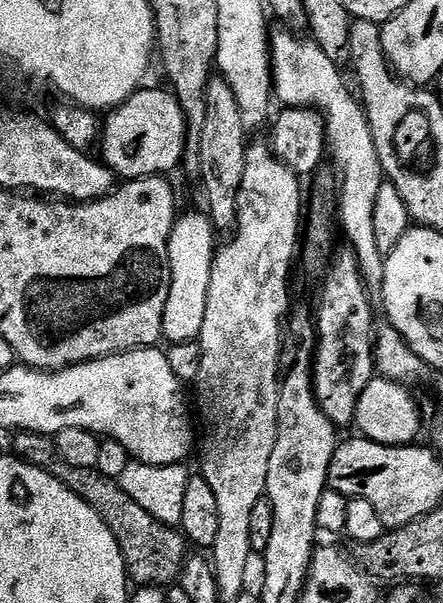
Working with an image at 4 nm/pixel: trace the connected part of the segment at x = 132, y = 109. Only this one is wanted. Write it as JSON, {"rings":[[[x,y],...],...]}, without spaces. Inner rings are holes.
{"rings":[[[168,89],[144,90],[133,91],[127,101],[107,112],[98,136],[99,158],[113,175],[124,181],[145,179],[151,175],[167,176],[168,171],[181,166],[184,157],[186,126],[175,95]]]}

